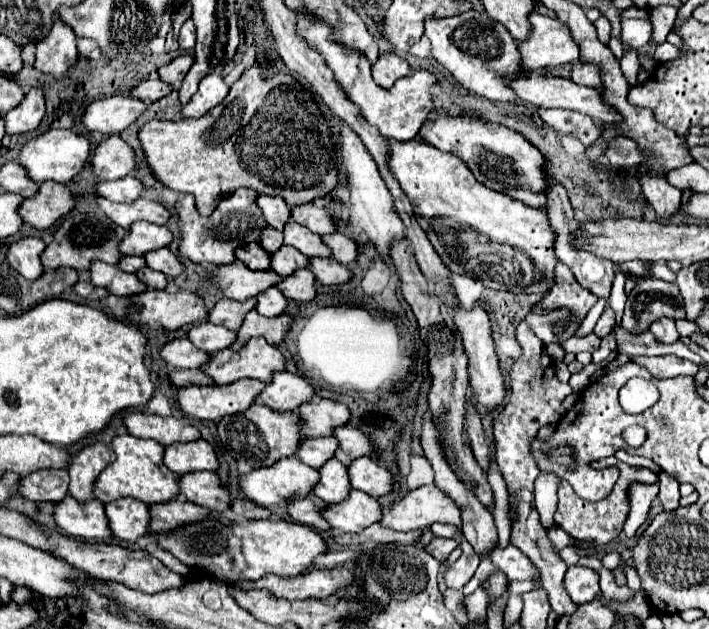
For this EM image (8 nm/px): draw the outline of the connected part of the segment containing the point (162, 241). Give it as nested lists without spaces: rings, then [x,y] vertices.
[[[135,222],[131,226],[129,236],[123,238],[119,248],[125,256],[145,256],[151,250],[169,246],[171,240],[173,234],[169,232],[167,226],[159,226],[151,222]]]

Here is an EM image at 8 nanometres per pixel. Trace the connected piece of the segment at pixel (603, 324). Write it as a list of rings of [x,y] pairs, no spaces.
[[[607,307],[599,318],[593,332],[600,338],[604,338],[609,332],[611,332],[614,325],[615,314],[610,307]]]

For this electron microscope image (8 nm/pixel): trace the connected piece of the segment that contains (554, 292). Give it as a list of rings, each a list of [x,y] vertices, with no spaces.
[[[559,262],[557,264],[557,282],[551,288],[551,292],[533,308],[533,312],[551,312],[555,308],[571,308],[571,312],[579,318],[585,318],[585,314],[591,310],[591,306],[597,302],[597,296],[591,296],[585,288],[579,288],[579,282],[575,280],[573,272]]]

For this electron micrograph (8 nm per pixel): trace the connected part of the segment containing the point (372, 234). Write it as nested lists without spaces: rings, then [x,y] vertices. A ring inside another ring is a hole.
[[[343,122],[341,140],[339,140],[339,152],[343,158],[343,168],[347,170],[347,186],[351,190],[351,202],[345,204],[349,210],[349,222],[355,226],[361,226],[367,240],[375,242],[375,246],[381,250],[381,254],[387,254],[391,240],[399,240],[403,236],[403,222],[399,214],[393,210],[393,198],[377,170],[377,164],[373,162],[371,154],[359,140],[359,136]],[[355,218],[355,220],[353,220]]]

